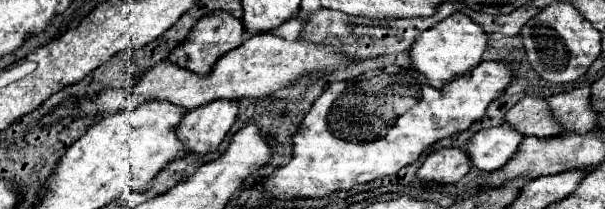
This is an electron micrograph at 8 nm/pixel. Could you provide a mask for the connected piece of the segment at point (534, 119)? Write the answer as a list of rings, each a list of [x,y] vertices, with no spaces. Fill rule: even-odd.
[[[524,97],[508,113],[506,123],[524,131],[526,137],[552,137],[562,131],[562,127],[550,117],[548,105],[540,97]]]

